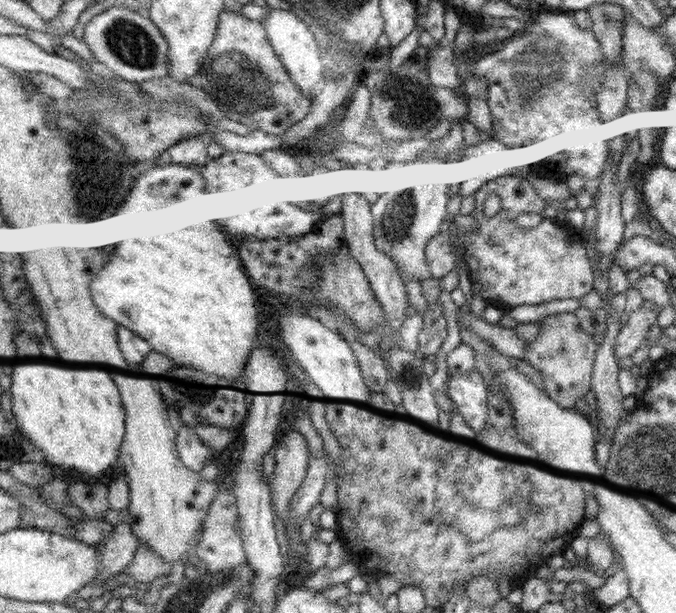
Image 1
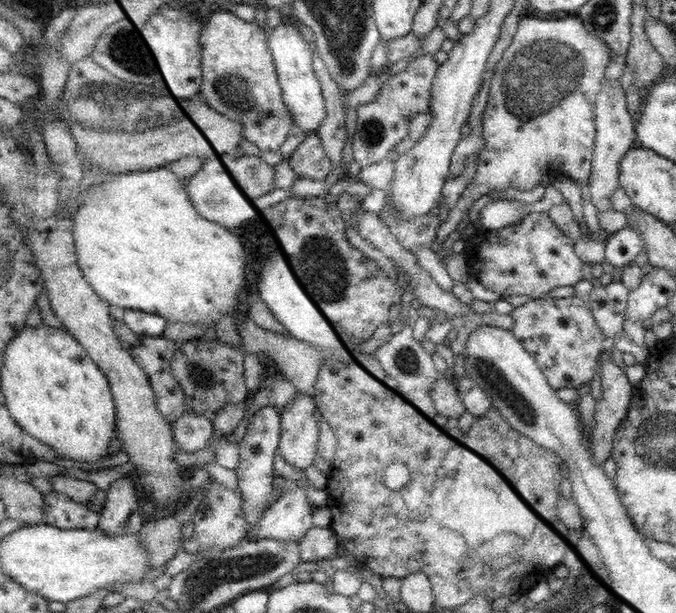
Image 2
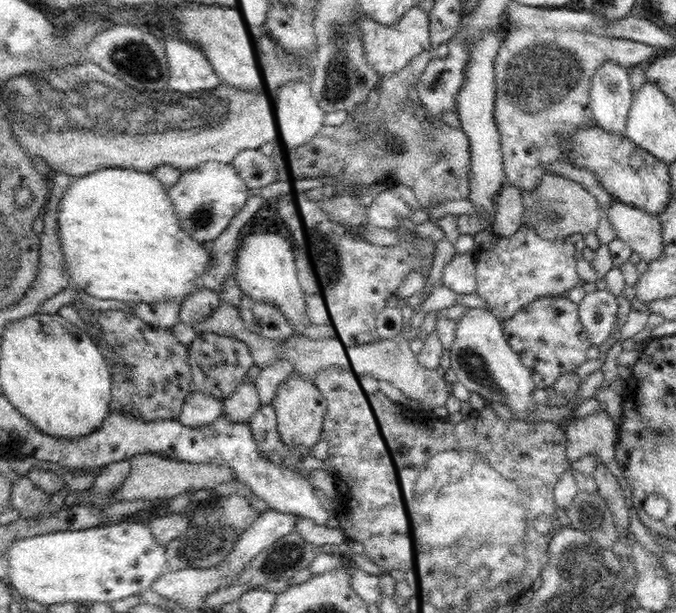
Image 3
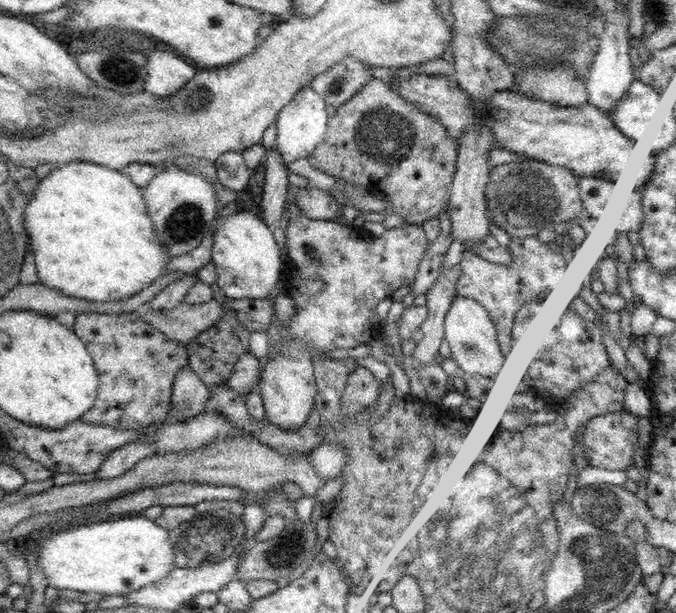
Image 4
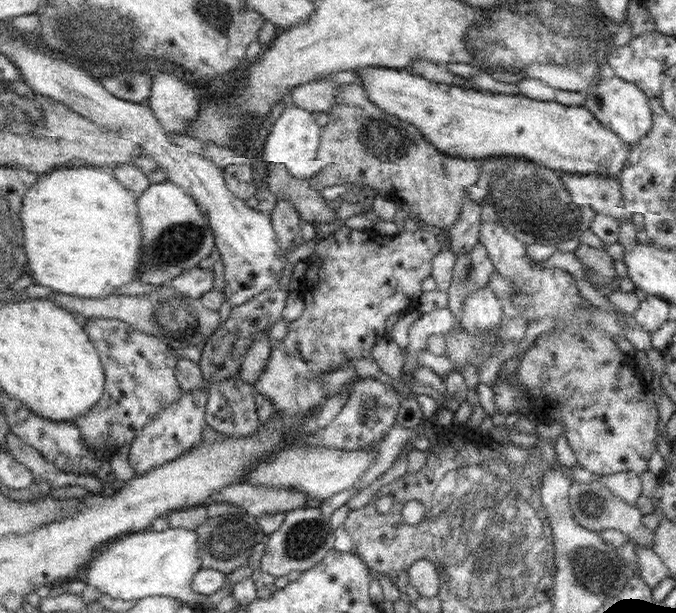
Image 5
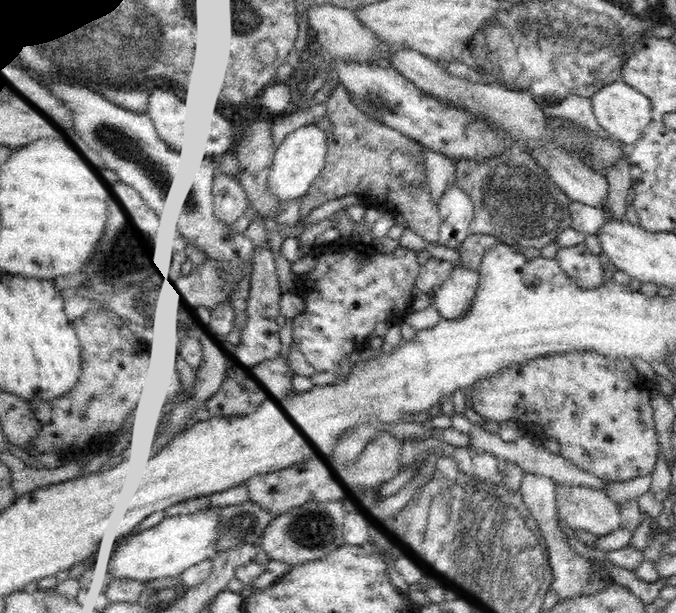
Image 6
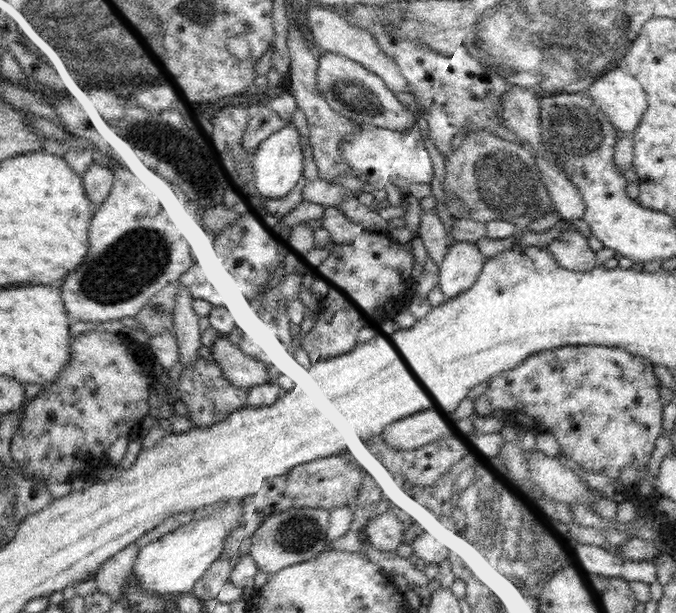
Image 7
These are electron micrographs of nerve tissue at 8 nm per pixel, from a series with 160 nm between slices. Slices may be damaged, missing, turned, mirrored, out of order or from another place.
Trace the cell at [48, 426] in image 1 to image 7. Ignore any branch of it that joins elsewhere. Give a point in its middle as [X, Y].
[21, 331]

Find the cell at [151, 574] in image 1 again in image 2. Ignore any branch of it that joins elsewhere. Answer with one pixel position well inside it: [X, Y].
[162, 537]

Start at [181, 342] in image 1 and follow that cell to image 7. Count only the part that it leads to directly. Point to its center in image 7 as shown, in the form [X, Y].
[33, 224]

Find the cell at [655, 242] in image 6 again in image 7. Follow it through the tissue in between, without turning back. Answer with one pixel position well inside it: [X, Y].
[576, 129]

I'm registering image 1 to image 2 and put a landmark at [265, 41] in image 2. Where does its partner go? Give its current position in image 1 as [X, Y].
[266, 35]

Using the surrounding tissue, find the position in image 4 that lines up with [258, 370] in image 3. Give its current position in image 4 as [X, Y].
[253, 364]

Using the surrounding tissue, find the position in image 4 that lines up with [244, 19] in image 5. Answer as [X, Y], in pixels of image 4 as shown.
[249, 13]

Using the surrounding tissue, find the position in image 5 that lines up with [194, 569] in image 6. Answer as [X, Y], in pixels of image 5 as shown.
[198, 578]

